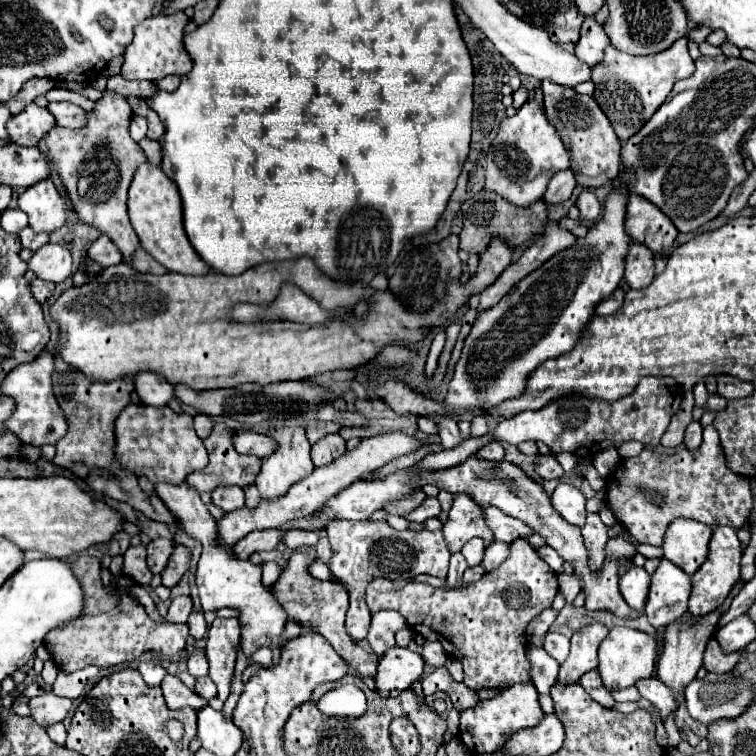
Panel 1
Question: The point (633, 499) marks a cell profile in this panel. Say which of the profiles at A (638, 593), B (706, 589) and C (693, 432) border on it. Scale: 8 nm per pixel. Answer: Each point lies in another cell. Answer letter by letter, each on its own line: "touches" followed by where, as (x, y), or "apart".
A: apart
B: touches (726, 525)
C: touches (700, 443)

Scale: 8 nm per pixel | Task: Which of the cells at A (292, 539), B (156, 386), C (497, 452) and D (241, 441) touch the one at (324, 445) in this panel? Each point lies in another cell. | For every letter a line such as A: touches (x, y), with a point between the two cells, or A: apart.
A: apart
B: apart
C: apart
D: apart

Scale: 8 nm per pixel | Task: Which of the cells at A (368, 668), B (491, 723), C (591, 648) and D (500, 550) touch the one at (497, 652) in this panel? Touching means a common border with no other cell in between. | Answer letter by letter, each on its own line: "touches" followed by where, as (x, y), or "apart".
A: apart
B: touches (513, 684)
C: apart
D: touches (501, 562)

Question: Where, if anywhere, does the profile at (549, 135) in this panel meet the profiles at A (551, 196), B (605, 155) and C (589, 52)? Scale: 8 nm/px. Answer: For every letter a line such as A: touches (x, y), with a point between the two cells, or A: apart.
A: touches (551, 178)
B: touches (559, 136)
C: apart

